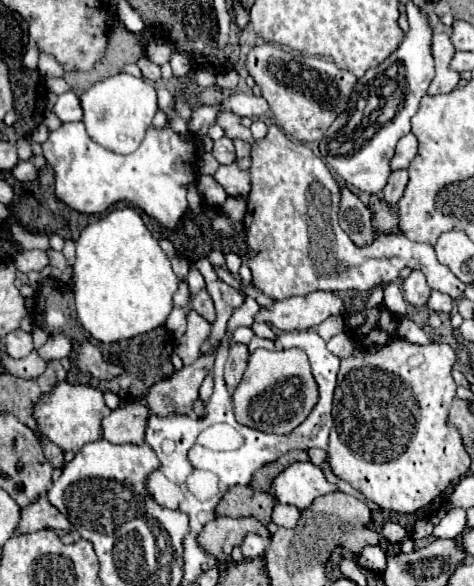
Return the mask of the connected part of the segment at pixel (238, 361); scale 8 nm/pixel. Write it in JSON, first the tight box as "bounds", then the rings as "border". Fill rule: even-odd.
{"bounds":[224,342,250,388],"border":[[[232,342],[230,354],[228,354],[228,362],[226,362],[226,370],[224,370],[228,388],[236,388],[238,382],[242,380],[242,374],[246,370],[246,362],[248,362],[248,356],[250,356],[250,352],[248,352],[246,344]]]}

